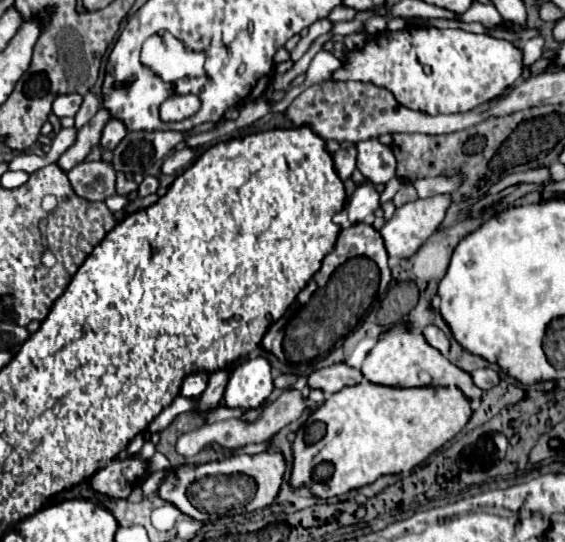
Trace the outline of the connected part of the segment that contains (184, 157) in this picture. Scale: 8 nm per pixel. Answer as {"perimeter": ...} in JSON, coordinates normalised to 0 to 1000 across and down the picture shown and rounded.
{"perimeter":[[[338,271],[320,275],[320,279],[310,279],[310,282],[303,282],[303,286],[288,297],[285,319],[288,319],[288,323],[306,323],[306,319],[313,319],[317,312],[338,304],[342,293],[345,293],[345,282],[342,282]]]}

